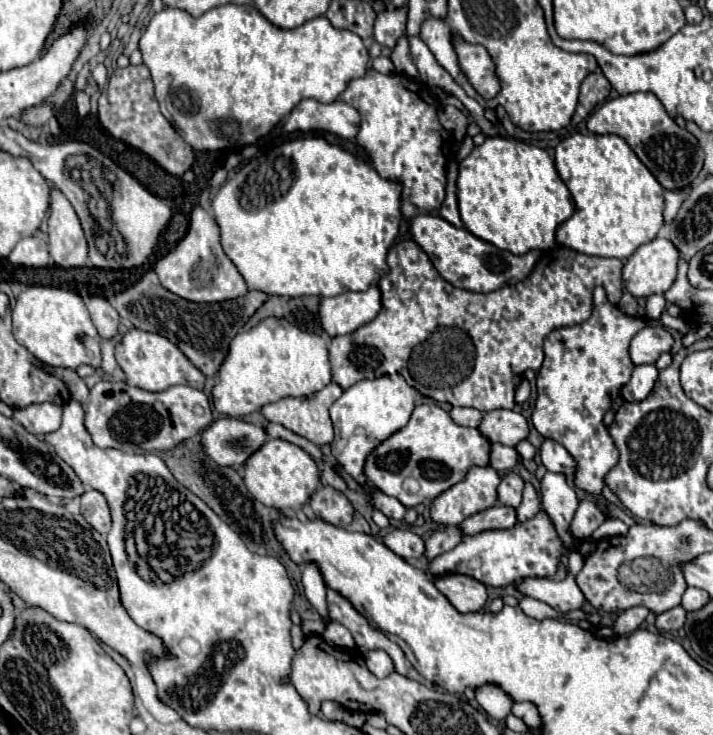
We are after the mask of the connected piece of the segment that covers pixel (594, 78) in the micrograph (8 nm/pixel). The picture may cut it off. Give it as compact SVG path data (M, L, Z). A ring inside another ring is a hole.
M600 70L592 72L590 76L584 78L584 82L580 86L580 98L578 98L576 112L582 118L586 118L598 104L602 104L608 98L610 90L612 90L612 86L606 80L606 76Z

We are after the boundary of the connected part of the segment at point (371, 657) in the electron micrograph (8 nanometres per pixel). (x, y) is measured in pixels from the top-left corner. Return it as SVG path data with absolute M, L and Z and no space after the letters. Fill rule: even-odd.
M384 650L368 652L366 654L366 666L378 678L386 678L386 676L390 676L394 672L394 662Z

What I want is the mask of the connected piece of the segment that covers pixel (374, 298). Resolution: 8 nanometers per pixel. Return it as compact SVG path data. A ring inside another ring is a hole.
M370 286L366 292L342 292L334 298L322 298L318 316L324 332L334 338L350 334L368 324L380 312L380 290Z

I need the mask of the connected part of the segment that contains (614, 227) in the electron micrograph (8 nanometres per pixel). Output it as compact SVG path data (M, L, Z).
M572 134L554 150L554 166L574 200L574 214L556 228L556 242L588 256L628 258L664 226L664 190L624 138Z

